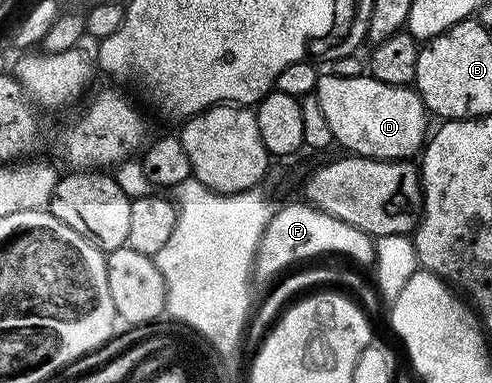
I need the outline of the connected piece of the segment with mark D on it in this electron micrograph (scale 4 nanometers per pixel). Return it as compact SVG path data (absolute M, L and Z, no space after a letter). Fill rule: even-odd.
M321 74L317 78L315 95L319 102L319 110L323 110L323 118L327 118L327 126L331 126L334 141L338 145L341 143L346 153L366 156L372 160L409 160L416 157L425 147L427 139L425 127L428 126L430 117L416 87L391 86L387 82L379 82L368 74L351 78Z

